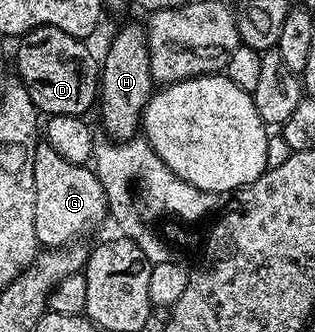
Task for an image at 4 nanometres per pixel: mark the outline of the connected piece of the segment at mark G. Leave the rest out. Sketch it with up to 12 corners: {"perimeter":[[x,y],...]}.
{"perimeter":[[33,151],[35,237],[76,244],[107,219],[94,168]]}

